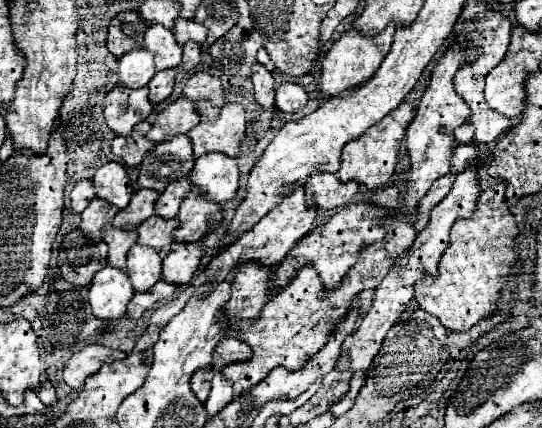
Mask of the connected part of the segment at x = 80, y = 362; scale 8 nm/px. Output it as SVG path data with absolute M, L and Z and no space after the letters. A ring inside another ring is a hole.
M89 344L89 346L85 346L83 350L79 350L77 354L73 354L67 360L67 364L63 368L65 382L71 388L81 388L83 382L85 382L85 378L89 378L95 372L99 372L101 366L113 364L117 360L123 360L125 356L127 356L125 352L107 348L103 344Z

